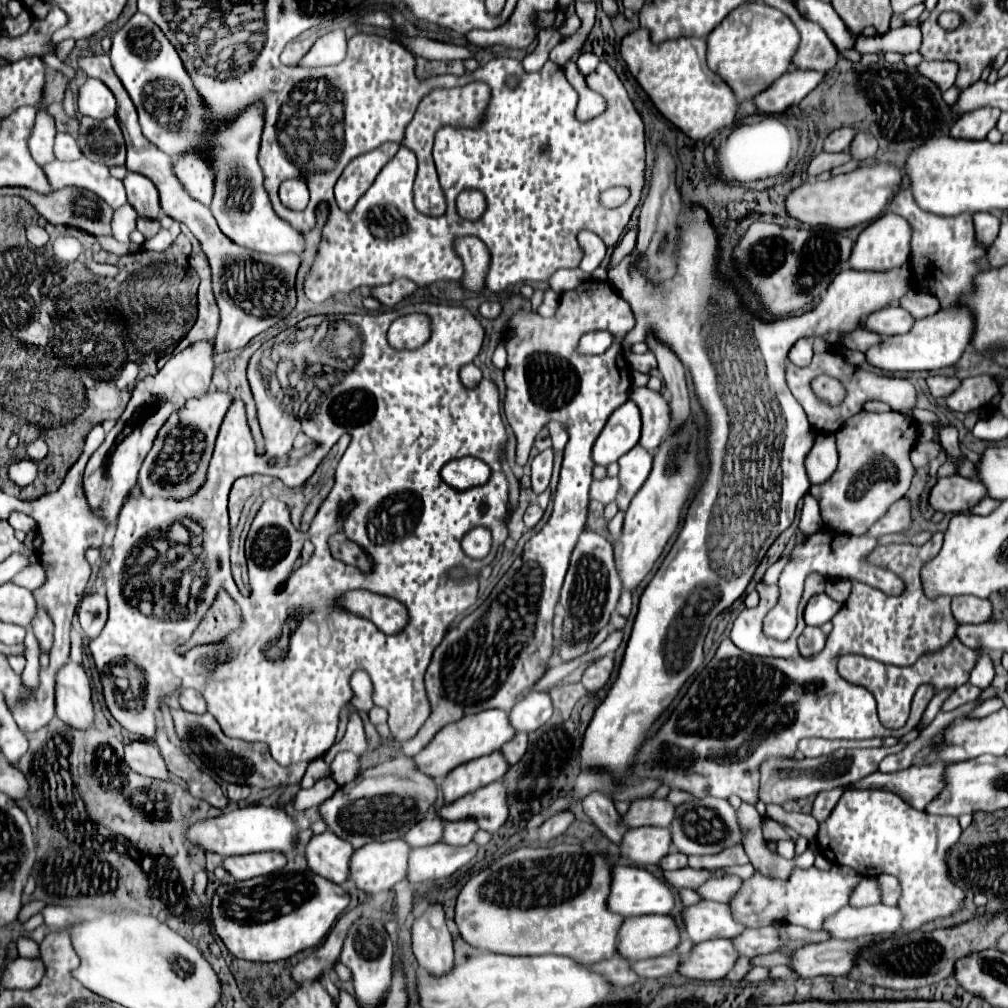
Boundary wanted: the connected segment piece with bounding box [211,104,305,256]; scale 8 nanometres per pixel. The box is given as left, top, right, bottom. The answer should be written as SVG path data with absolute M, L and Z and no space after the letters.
M257 104L243 112L237 122L229 128L221 128L221 144L211 148L215 156L215 198L211 212L221 228L221 232L231 238L235 244L267 254L301 254L305 248L305 236L281 220L269 202L269 196L263 188L263 172L257 164L257 150L264 125L264 108Z

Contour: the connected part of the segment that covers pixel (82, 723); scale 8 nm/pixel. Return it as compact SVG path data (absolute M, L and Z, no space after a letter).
M67 662L57 672L55 686L57 716L73 728L89 728L93 722L91 688L83 668L77 662Z

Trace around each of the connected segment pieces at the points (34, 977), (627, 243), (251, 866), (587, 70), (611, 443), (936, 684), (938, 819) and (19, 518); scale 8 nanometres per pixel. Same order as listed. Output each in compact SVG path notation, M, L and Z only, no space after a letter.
M17 958L3 972L3 988L5 990L31 990L35 988L45 974L45 966L41 960Z
M637 226L631 232L627 232L619 244L615 247L607 270L619 264L621 260L635 248L637 239Z
M259 852L259 854L245 854L245 856L231 856L223 860L225 870L235 880L251 880L255 876L271 874L287 864L285 854L279 852Z
M583 52L583 54L577 58L577 66L579 66L579 70L581 70L583 76L595 72L595 68L597 68L599 62L601 62L601 60L599 60L595 54L591 54L591 52Z
M633 400L619 406L607 420L603 432L593 446L593 462L609 466L629 452L641 436L641 416Z
M955 638L941 652L925 654L925 656L921 656L921 660L917 660L909 668L885 666L881 662L875 662L875 660L863 658L863 656L841 656L839 658L839 672L845 680L869 688L877 700L877 706L911 706L913 694L917 692L917 688L921 684L933 686L935 694L941 690L947 690L947 688L963 686L969 680L969 674L975 668L977 660L979 660L977 652L969 650L967 646L963 646L959 642L959 638Z
M847 790L837 806L833 808L831 816L819 824L817 832L817 848L819 852L833 864L851 866L861 876L879 876L879 874L893 874L899 878L903 886L901 902L897 904L905 914L903 928L917 930L927 922L953 916L965 908L965 892L951 880L947 874L947 852L953 844L959 842L963 830L959 820L953 816L931 816L927 812L919 812L905 804L897 794L887 790Z
M13 512L11 518L9 518L9 524L11 524L15 530L21 530L21 532L25 532L25 534L35 532L35 522L33 522L29 516L21 514L21 512Z

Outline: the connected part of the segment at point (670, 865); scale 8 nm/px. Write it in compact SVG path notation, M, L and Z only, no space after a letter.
M671 852L667 854L661 862L663 870L679 870L679 868L687 868L687 856L681 852Z

